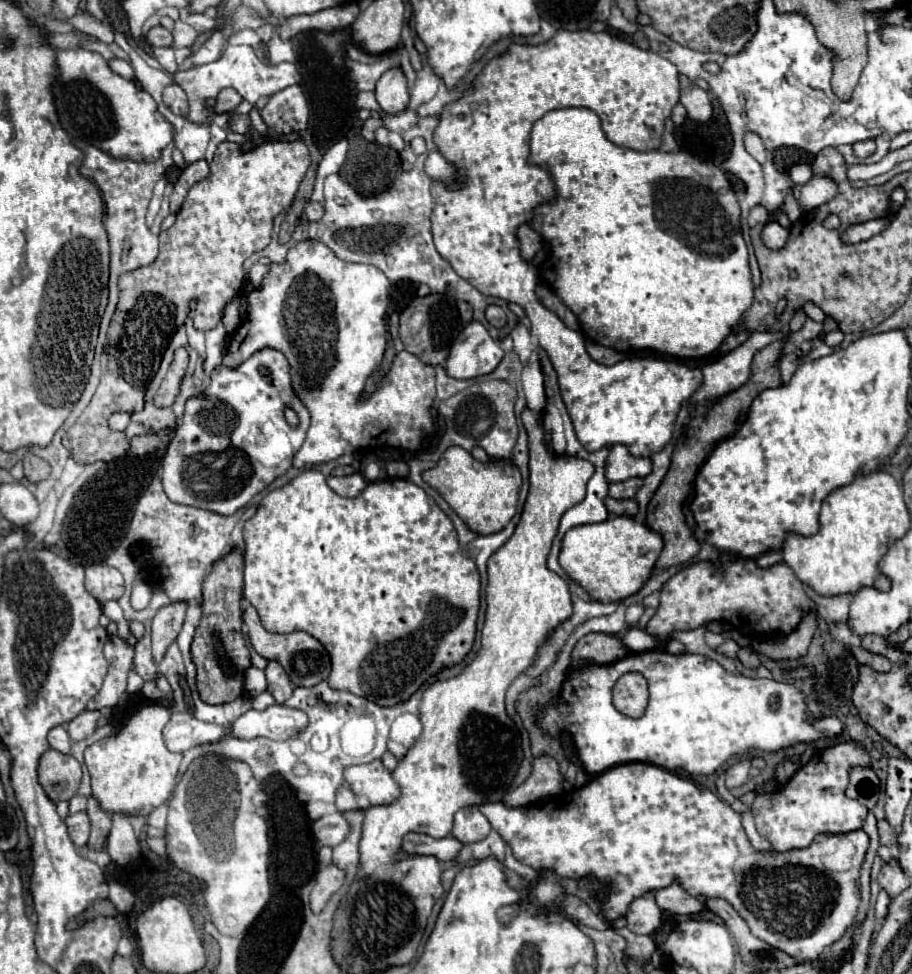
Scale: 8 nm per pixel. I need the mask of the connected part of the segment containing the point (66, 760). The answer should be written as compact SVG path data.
M48 749L40 757L38 781L54 803L62 799L68 801L70 797L74 797L80 779L82 779L82 769L72 755L64 755L60 751Z

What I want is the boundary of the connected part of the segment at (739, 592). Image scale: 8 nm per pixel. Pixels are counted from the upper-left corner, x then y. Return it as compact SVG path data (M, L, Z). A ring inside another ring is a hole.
M722 551L718 569L712 569L710 561L696 561L680 569L664 583L660 593L660 607L650 619L646 631L660 637L660 647L666 645L666 637L672 631L696 629L708 621L732 623L734 619L742 619L760 635L790 635L800 625L804 615L814 609L814 601L806 595L804 583L786 563L776 563L762 569L754 563L754 559L730 559L730 553Z

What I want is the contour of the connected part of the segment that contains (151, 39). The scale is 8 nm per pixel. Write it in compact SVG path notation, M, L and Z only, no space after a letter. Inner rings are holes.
M156 25L148 31L146 35L146 41L152 45L152 47L170 47L172 45L172 33L168 29L164 29L162 25Z

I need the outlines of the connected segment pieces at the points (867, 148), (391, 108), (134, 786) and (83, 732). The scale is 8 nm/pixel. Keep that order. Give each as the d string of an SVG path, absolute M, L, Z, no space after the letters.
M872 139L860 141L860 143L854 143L852 149L854 149L854 153L856 153L858 157L870 157L870 155L876 151L876 143L874 143Z
M402 67L388 69L376 83L376 101L384 113L400 113L408 107L408 85Z
M144 705L132 713L118 733L92 743L84 751L92 781L92 797L98 799L102 811L110 815L122 811L122 815L148 817L150 811L170 799L182 761L182 753L168 751L162 739L162 729L170 721L170 715L170 709L164 705Z
M82 711L78 717L74 717L68 723L68 733L72 741L82 741L86 737L90 737L98 725L100 719L100 711Z

